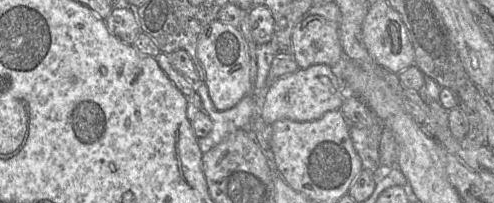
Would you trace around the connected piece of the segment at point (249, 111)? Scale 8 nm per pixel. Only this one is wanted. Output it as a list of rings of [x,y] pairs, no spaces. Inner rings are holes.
[[[201,83],[195,91],[202,100],[204,110],[212,121],[212,129],[204,138],[198,138],[198,145],[204,154],[240,129],[250,129],[256,114],[256,99],[252,94],[244,98],[233,108],[220,111],[215,108],[205,83]]]

